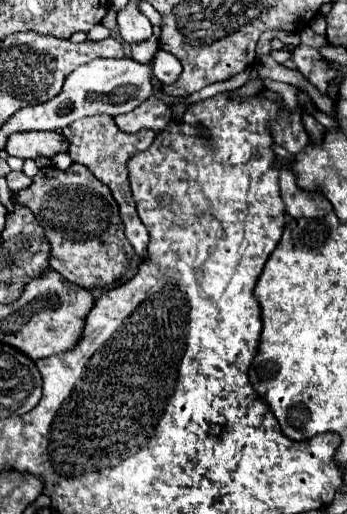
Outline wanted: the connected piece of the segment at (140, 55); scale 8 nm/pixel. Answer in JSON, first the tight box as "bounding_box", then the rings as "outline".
{"bounding_box":[131,36,159,64],"outline":[[[151,36],[151,38],[147,38],[147,40],[139,42],[139,44],[131,44],[131,54],[133,54],[133,58],[135,58],[137,62],[147,64],[147,62],[151,60],[151,54],[157,52],[157,48],[159,48],[159,46],[157,46],[157,38]]]}

